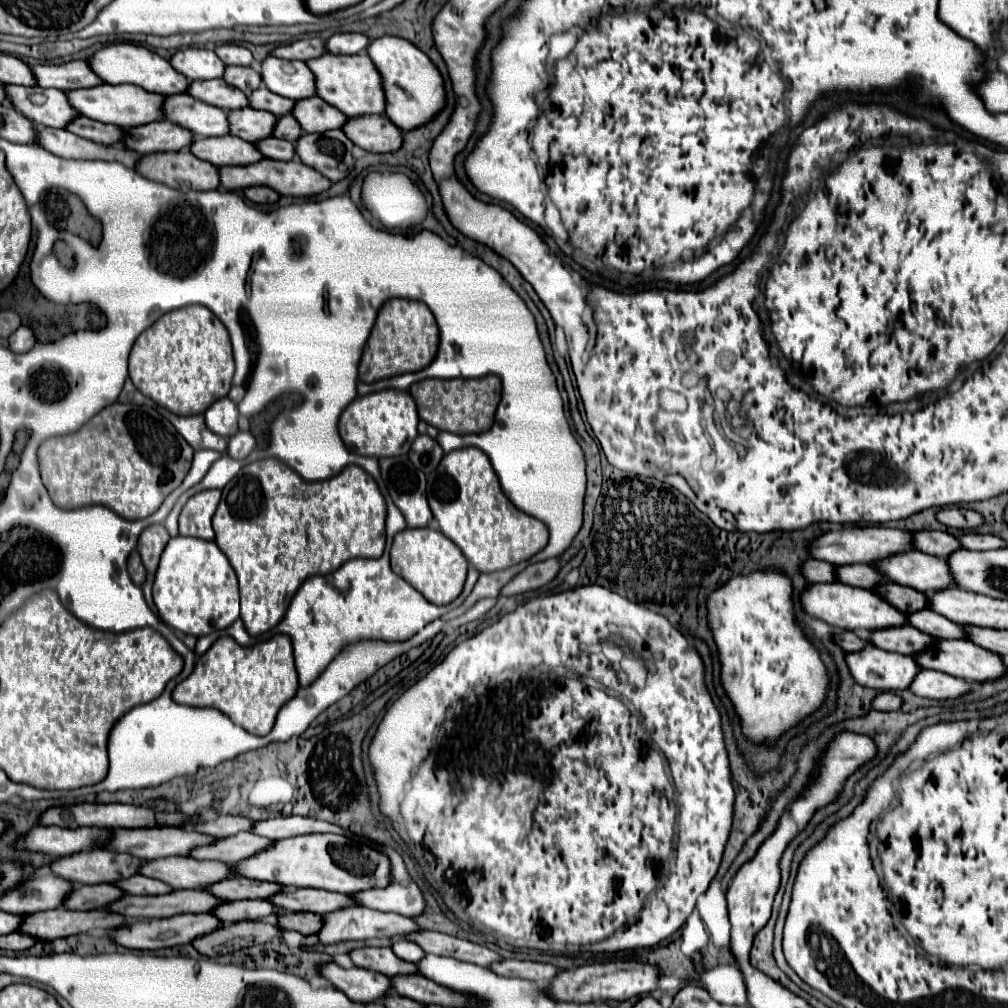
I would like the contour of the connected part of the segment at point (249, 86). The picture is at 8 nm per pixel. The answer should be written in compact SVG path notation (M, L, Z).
M226 66L222 80L242 92L252 92L262 86L260 72L250 66Z

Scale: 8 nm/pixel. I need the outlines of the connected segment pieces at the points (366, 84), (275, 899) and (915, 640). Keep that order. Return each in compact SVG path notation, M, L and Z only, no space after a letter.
M324 52L318 58L306 60L306 66L314 74L316 96L320 96L330 106L338 108L348 118L364 116L364 114L382 114L384 102L386 102L382 92L382 80L366 52L352 54L352 56L336 56L336 54Z
M284 888L282 892L270 896L268 902L272 902L276 908L284 912L314 912L314 914L354 906L352 898L348 898L346 894L316 888Z
M908 624L870 632L872 646L888 652L906 654L906 656L914 656L914 652L922 652L924 648L928 648L928 644L934 644L934 642L936 642L934 636L928 636Z

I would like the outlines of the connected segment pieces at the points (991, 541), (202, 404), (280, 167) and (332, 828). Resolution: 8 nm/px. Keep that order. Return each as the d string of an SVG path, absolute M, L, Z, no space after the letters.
M966 532L956 536L960 546L968 548L968 550L992 550L992 548L1004 548L1004 540L1000 540L998 536L992 534L974 534L974 532Z
M184 306L160 316L148 330L144 330L130 352L128 362L130 380L148 398L152 398L162 408L176 414L204 414L210 404L224 398L232 386L234 360L230 336L224 324L206 306Z
M262 158L254 164L248 166L222 166L218 168L220 174L220 184L226 190L242 190L248 186L270 186L272 190L284 194L284 196L312 196L312 194L320 194L324 190L330 188L332 182L328 182L324 176L320 176L320 172L308 168L306 164L302 164L300 160L288 160L288 162L280 162L280 160L270 160L270 158Z
M278 816L278 818L268 818L268 820L256 820L250 828L252 834L264 836L268 840L280 840L280 838L288 838L288 836L298 836L298 834L308 834L308 832L340 832L344 834L344 830L340 830L336 824L324 822L324 820L314 820L314 818L304 818L304 816Z

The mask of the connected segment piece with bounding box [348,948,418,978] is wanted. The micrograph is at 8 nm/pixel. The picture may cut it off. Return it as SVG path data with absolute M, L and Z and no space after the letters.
M358 948L348 954L352 962L360 968L380 972L384 976L396 976L396 974L416 974L416 964L404 962L394 956L390 948Z

